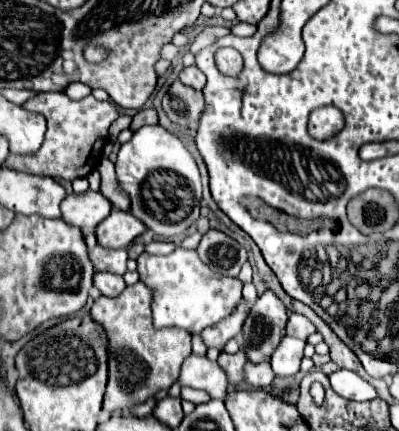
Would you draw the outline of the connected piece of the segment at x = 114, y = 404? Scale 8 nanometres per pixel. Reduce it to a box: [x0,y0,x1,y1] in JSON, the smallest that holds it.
[90,282,192,412]

